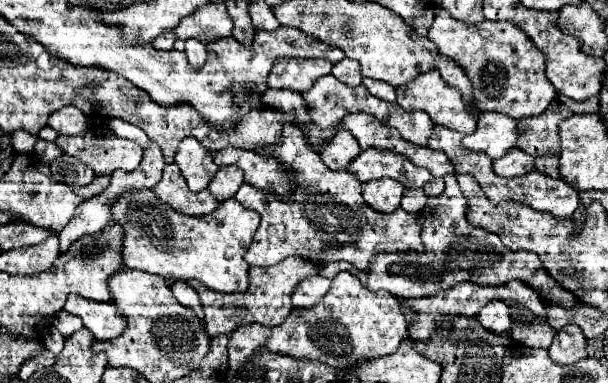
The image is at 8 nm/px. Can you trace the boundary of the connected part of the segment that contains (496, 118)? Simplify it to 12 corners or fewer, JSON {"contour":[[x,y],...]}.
{"contour":[[482,112],[462,146],[492,160],[518,142],[510,116]]}

